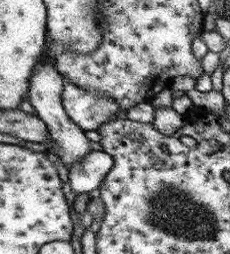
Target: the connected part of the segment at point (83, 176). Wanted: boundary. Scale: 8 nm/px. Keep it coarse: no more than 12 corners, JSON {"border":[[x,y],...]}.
{"border":[[92,150],[68,168],[79,194],[99,189],[115,159]]}

